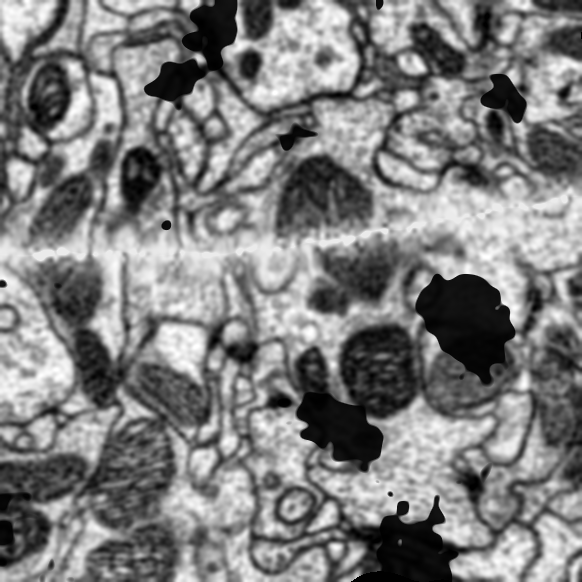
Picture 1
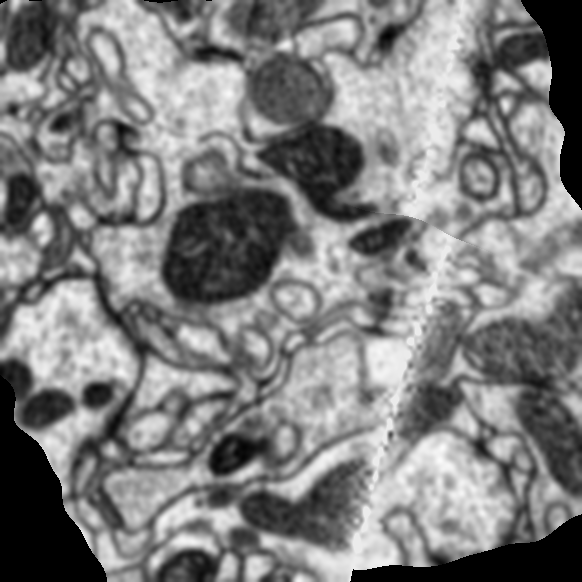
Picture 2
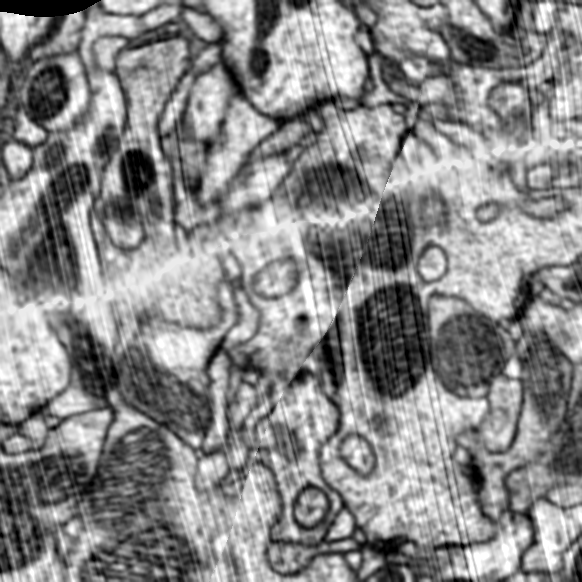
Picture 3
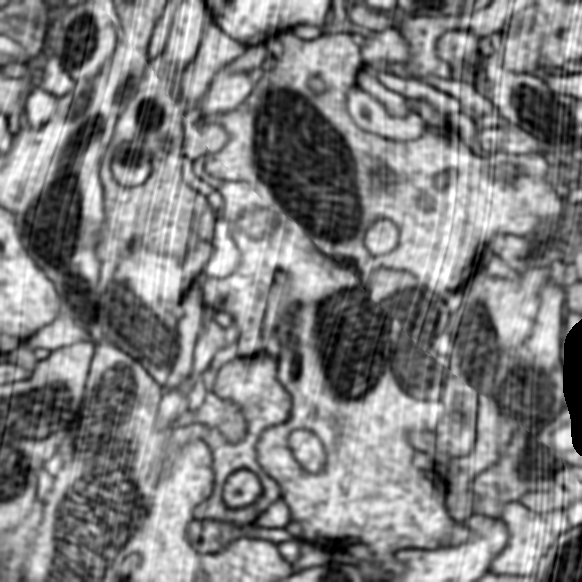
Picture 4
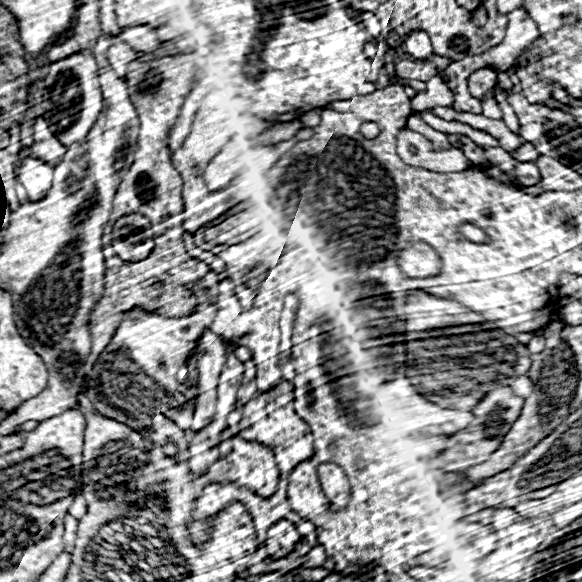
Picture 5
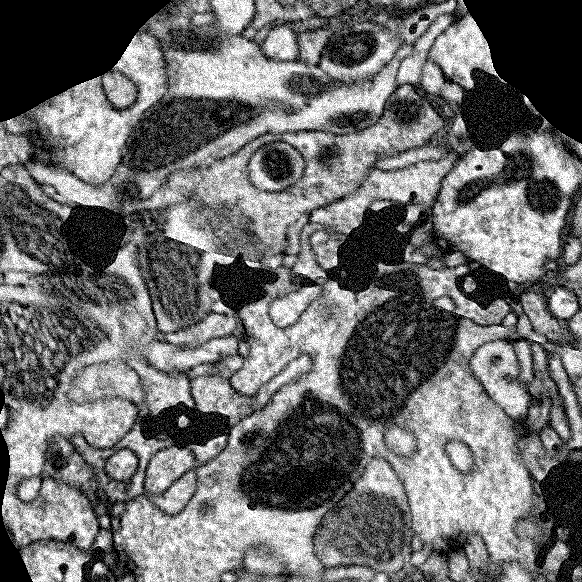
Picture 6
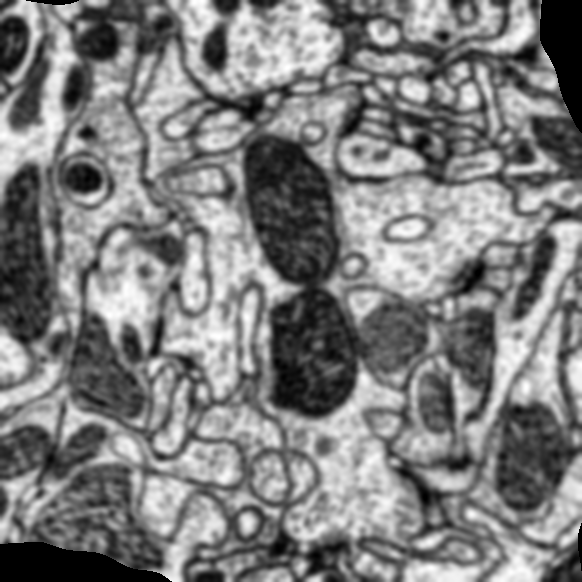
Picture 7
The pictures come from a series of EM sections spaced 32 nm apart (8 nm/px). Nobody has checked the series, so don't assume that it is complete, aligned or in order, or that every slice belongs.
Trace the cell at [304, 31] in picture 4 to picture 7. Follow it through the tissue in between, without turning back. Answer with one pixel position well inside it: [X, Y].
[306, 87]

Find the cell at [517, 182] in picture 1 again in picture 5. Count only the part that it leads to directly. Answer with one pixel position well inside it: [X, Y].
[529, 173]

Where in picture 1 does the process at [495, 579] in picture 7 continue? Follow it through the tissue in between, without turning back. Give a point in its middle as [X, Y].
[559, 542]

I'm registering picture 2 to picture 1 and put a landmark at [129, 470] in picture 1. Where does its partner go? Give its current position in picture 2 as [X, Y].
[518, 355]

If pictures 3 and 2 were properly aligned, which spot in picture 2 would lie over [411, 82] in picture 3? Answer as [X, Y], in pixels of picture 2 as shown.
[55, 235]

